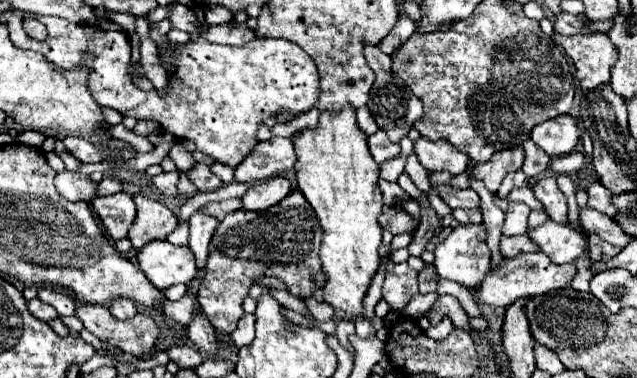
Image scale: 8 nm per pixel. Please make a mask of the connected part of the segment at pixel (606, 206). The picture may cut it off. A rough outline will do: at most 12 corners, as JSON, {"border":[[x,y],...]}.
{"border":[[593,183],[589,193],[589,207],[615,217],[611,207],[611,191]]}

